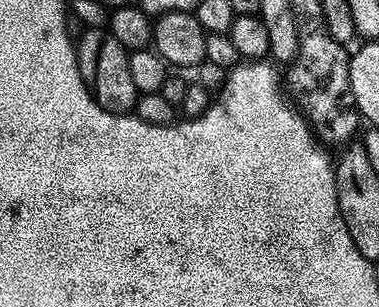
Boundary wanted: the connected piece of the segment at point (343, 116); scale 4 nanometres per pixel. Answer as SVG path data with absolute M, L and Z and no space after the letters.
M322 29L302 31L299 40L299 57L295 59L291 70L291 86L299 93L303 101L302 109L318 137L324 143L343 142L351 138L360 129L361 115L355 106L355 97L351 91L349 68L351 59L346 45L333 40Z

